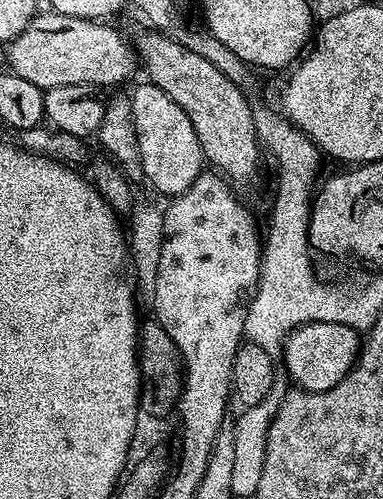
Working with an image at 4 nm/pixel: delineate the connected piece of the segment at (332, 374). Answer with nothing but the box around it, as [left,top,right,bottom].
[282,323,361,393]

